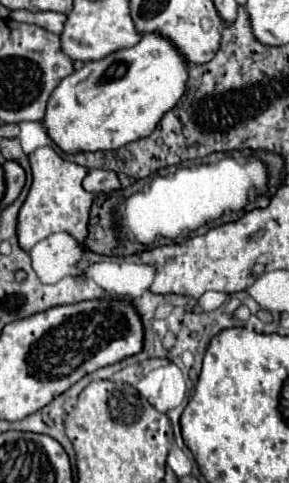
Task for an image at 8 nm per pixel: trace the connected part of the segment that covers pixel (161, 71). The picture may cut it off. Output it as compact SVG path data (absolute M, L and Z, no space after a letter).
M148 32L136 46L102 60L84 62L52 92L44 116L48 136L68 154L116 150L148 136L186 92L188 60L160 32Z

